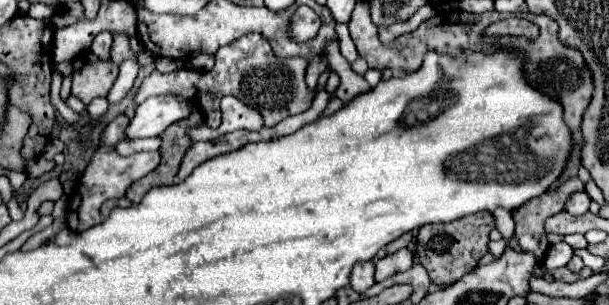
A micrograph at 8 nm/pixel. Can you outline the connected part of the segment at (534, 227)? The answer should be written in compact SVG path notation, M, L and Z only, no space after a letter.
M579 178L567 180L563 186L559 186L557 192L545 192L541 198L535 198L521 208L513 212L515 218L515 238L519 240L519 246L527 252L533 252L537 260L543 258L545 250L549 248L549 242L545 238L543 222L549 216L555 216L557 212L565 210L565 202L571 194L585 190L585 184Z

